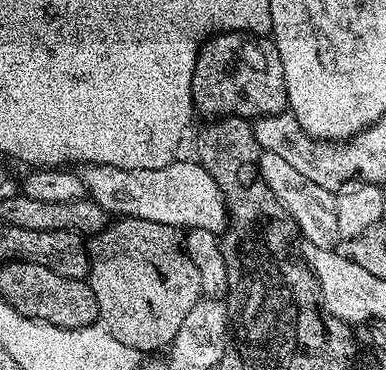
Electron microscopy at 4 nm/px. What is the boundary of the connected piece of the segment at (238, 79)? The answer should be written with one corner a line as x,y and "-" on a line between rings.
217,32
204,39
191,76
191,92
196,113
206,114
204,117
209,120
215,118
256,120
286,113
289,105
279,48
273,43
272,37
258,36
253,32

